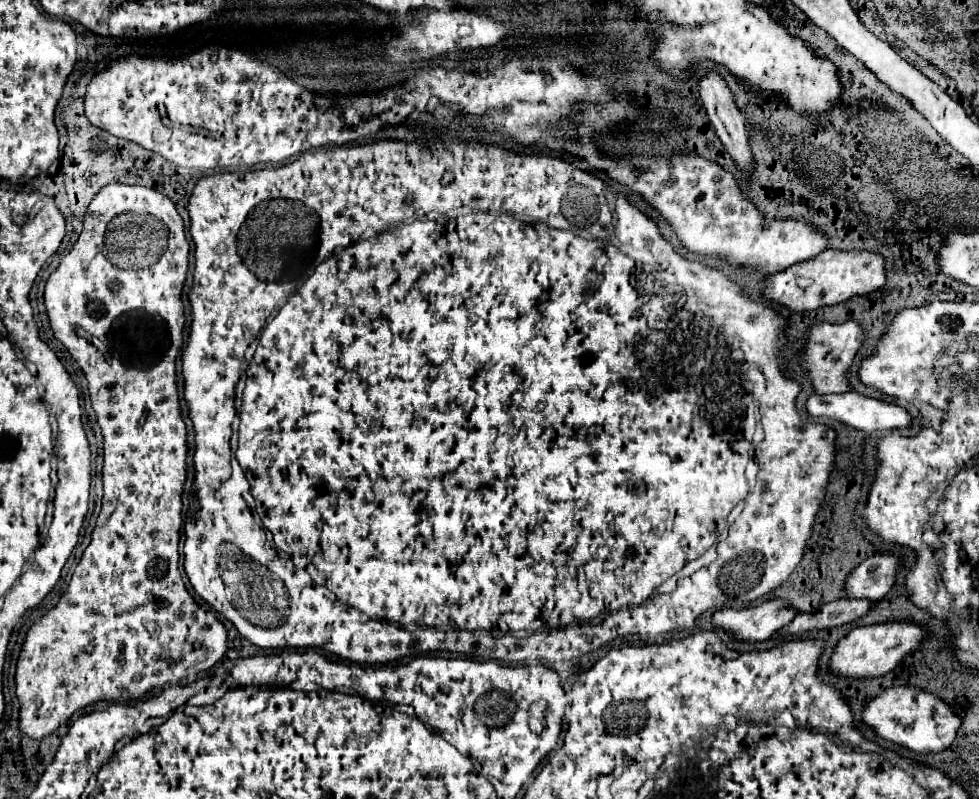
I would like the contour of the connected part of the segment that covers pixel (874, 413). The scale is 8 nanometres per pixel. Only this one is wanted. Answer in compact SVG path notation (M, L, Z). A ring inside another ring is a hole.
M832 393L832 395L810 395L806 399L806 413L810 417L826 417L834 419L840 423L846 423L854 429L872 433L872 431L882 431L882 429L904 429L910 425L910 415L892 403L884 403L878 399L870 399L858 393Z

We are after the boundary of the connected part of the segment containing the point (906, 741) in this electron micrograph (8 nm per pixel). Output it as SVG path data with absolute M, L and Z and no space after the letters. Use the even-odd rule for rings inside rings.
M890 687L864 707L862 723L872 727L878 733L878 737L886 741L928 755L948 749L962 721L950 711L950 707L944 701L940 701L932 693L916 691L912 687Z

